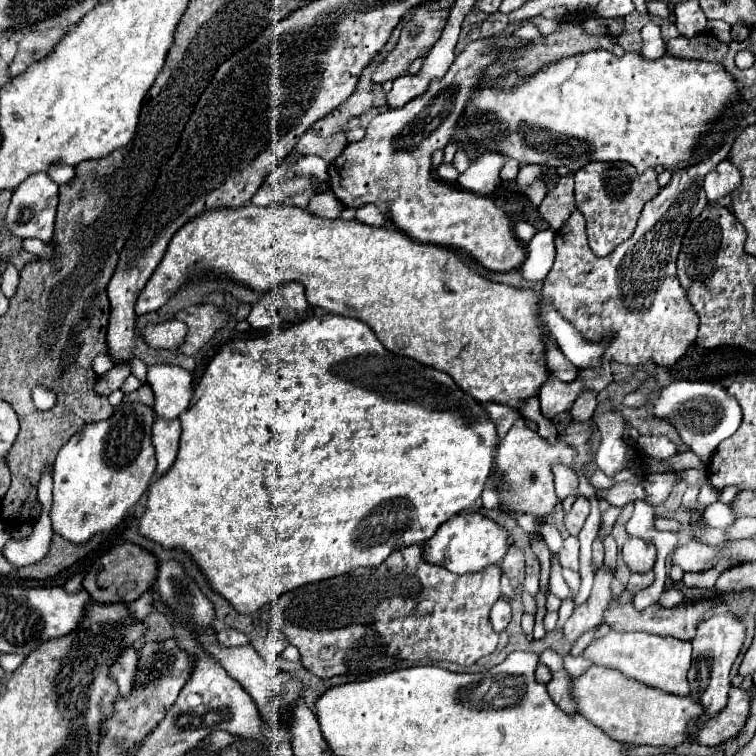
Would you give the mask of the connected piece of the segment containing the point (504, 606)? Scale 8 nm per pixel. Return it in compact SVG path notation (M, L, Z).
M502 599L496 601L496 605L490 611L490 623L492 623L496 633L502 633L506 629L506 625L510 623L510 605L508 605L508 601L502 601Z

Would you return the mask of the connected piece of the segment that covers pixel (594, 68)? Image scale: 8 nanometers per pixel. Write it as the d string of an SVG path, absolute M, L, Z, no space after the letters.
M598 49L542 65L534 75L522 77L514 87L502 89L482 85L466 103L460 123L466 123L464 131L474 143L482 143L490 153L516 159L520 165L568 167L576 173L594 161L626 161L642 173L648 167L662 165L664 169L670 169L676 163L690 159L698 137L722 113L722 107L736 99L736 95L738 87L722 65L680 59L668 53L664 53L662 59L642 59L636 51L616 57L610 51Z

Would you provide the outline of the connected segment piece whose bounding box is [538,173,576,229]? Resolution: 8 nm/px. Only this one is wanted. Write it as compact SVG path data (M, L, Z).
M570 173L568 177L558 179L556 187L548 191L538 211L550 223L552 229L560 229L574 209L574 179Z

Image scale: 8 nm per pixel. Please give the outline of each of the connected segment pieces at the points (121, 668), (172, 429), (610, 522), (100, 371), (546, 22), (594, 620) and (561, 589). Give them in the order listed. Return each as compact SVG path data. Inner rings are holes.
M126 649L114 663L110 675L116 679L118 687L120 687L120 695L126 697L130 693L134 693L134 675L136 675L136 667L138 667L138 651L136 649Z
M156 419L152 427L152 443L156 447L156 477L162 477L176 461L180 441L180 421L172 419Z
M610 507L608 511L604 511L604 513L602 513L601 527L598 534L599 538L603 539L610 535L616 522L616 517L618 517L618 511L620 511L618 507Z
M107 354L98 355L98 357L92 361L92 367L94 367L96 375L104 375L104 373L110 371L110 367L113 366L113 361Z
M540 15L534 17L534 21L538 23L542 35L550 35L550 33L554 33L554 31L560 29L560 23L558 23L558 21L550 21L550 19L544 19L544 17L540 17Z
M602 565L596 571L590 597L574 609L572 617L564 625L564 637L568 641L576 641L582 633L596 627L602 621L602 611L606 611L606 607L612 599L612 591L610 591L612 579L614 579L614 571L608 569L606 565Z
M553 555L550 561L550 593L556 595L556 597L560 597L560 599L566 599L566 597L570 597L572 593L570 593L570 589L568 589L566 581L564 581L563 579L562 568L559 563L559 560L557 556Z

